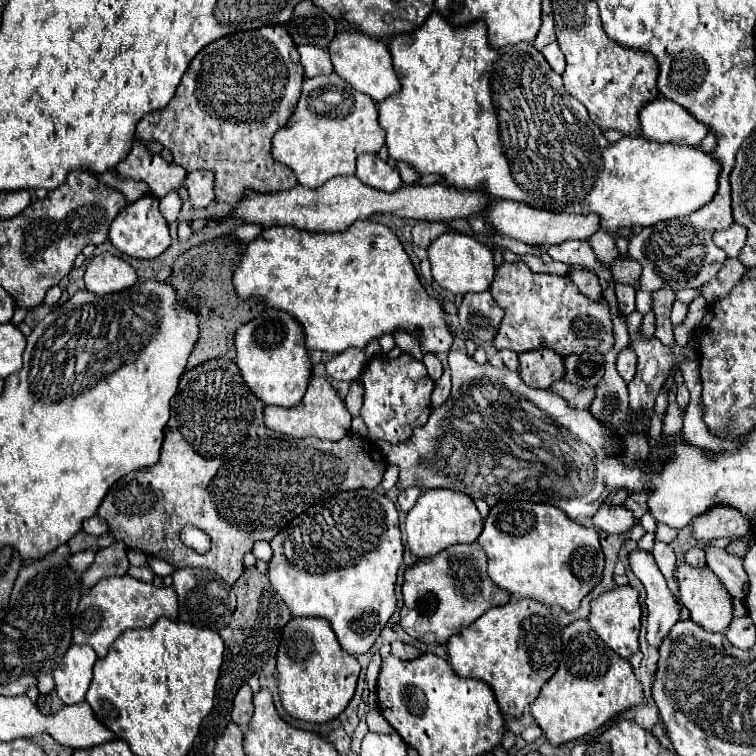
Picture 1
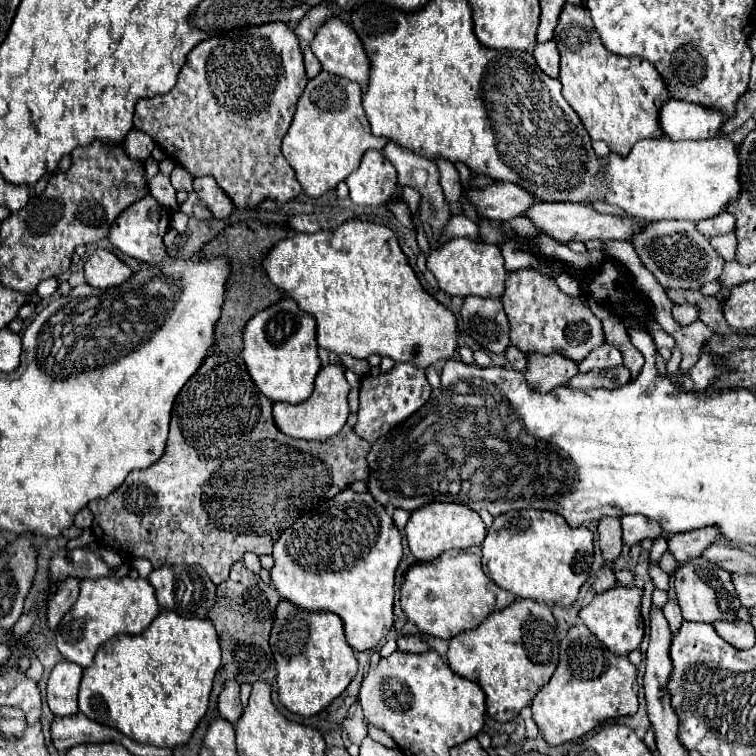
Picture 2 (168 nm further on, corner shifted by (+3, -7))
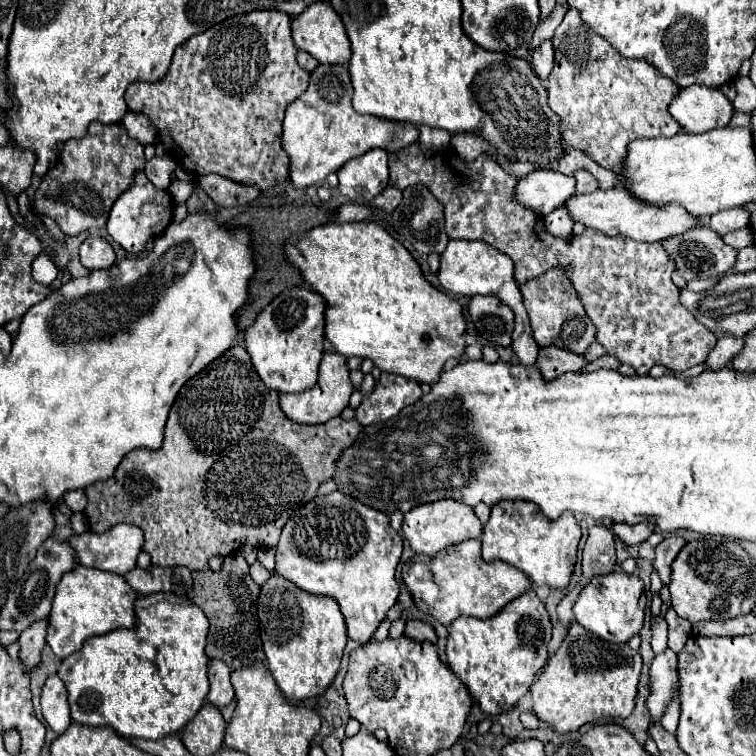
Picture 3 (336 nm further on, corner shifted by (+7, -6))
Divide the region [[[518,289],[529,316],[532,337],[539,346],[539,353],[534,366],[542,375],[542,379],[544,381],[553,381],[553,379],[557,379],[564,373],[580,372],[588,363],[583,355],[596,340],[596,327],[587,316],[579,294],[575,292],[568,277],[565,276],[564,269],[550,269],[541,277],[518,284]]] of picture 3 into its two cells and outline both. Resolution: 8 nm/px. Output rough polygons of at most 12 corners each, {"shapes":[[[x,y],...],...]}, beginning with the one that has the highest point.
{"shapes":[[[564,269],[518,284],[539,348],[584,355],[596,327]],[[561,347],[539,348],[534,366],[544,381],[580,372],[588,361]]]}

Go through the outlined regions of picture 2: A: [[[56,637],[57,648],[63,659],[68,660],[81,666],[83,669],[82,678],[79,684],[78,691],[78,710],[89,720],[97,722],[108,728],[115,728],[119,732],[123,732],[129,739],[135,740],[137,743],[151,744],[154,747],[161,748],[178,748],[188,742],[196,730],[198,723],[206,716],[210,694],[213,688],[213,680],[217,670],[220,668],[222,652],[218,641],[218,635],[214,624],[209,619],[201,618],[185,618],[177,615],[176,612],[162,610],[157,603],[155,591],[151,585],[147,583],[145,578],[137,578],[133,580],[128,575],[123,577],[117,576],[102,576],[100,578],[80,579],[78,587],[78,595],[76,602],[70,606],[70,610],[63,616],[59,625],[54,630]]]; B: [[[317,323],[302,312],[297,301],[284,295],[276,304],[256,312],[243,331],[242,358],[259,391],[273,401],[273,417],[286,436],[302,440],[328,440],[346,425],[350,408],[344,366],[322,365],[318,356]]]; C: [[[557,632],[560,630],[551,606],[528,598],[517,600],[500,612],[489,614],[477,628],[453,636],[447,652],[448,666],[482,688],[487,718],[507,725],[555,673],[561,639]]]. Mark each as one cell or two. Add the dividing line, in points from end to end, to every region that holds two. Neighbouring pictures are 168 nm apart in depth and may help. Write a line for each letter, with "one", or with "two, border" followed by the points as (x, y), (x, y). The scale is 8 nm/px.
A: two, border (161, 610), (140, 633), (120, 633), (105, 641), (94, 653), (92, 663), (83, 669)
B: two, border (322, 365), (316, 374), (312, 391), (302, 401), (296, 403), (276, 401), (274, 403)
C: one

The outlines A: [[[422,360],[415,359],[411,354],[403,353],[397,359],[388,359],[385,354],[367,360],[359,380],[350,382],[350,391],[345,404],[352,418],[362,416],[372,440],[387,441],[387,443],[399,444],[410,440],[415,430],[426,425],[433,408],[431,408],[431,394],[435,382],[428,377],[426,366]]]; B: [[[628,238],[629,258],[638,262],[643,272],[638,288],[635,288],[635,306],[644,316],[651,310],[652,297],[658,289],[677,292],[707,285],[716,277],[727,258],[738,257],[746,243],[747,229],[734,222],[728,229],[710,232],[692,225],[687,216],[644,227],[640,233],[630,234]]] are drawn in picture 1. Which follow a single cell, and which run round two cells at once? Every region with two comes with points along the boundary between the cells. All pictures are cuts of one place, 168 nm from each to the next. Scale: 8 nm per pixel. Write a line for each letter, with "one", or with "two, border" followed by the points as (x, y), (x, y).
A: two, border (359, 380), (362, 387), (360, 415)
B: two, border (711, 232), (711, 240), (727, 257)

